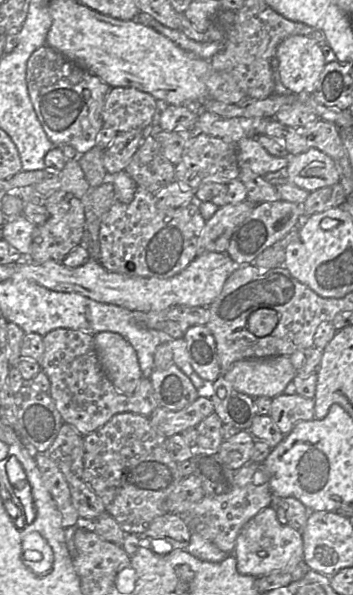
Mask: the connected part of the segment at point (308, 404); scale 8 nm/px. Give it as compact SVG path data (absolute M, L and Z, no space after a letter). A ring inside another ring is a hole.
M282 393L272 398L270 416L279 431L286 436L297 422L315 419L314 399Z

